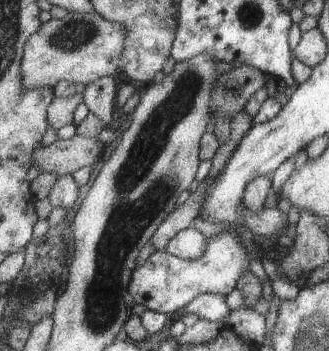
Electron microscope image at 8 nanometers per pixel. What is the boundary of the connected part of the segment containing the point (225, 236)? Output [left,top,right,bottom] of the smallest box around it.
[129,229,252,314]

